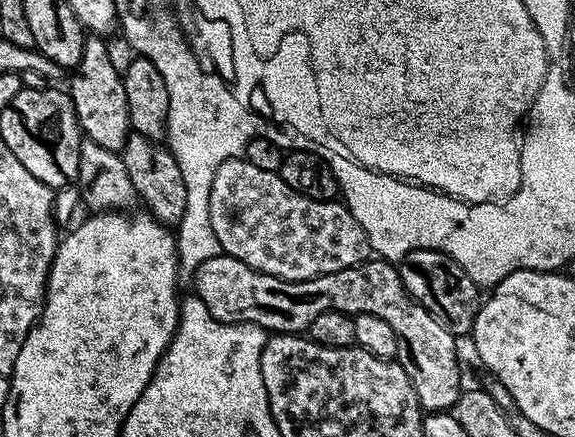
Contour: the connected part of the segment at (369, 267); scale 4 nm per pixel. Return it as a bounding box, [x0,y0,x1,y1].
[192,255,464,414]

